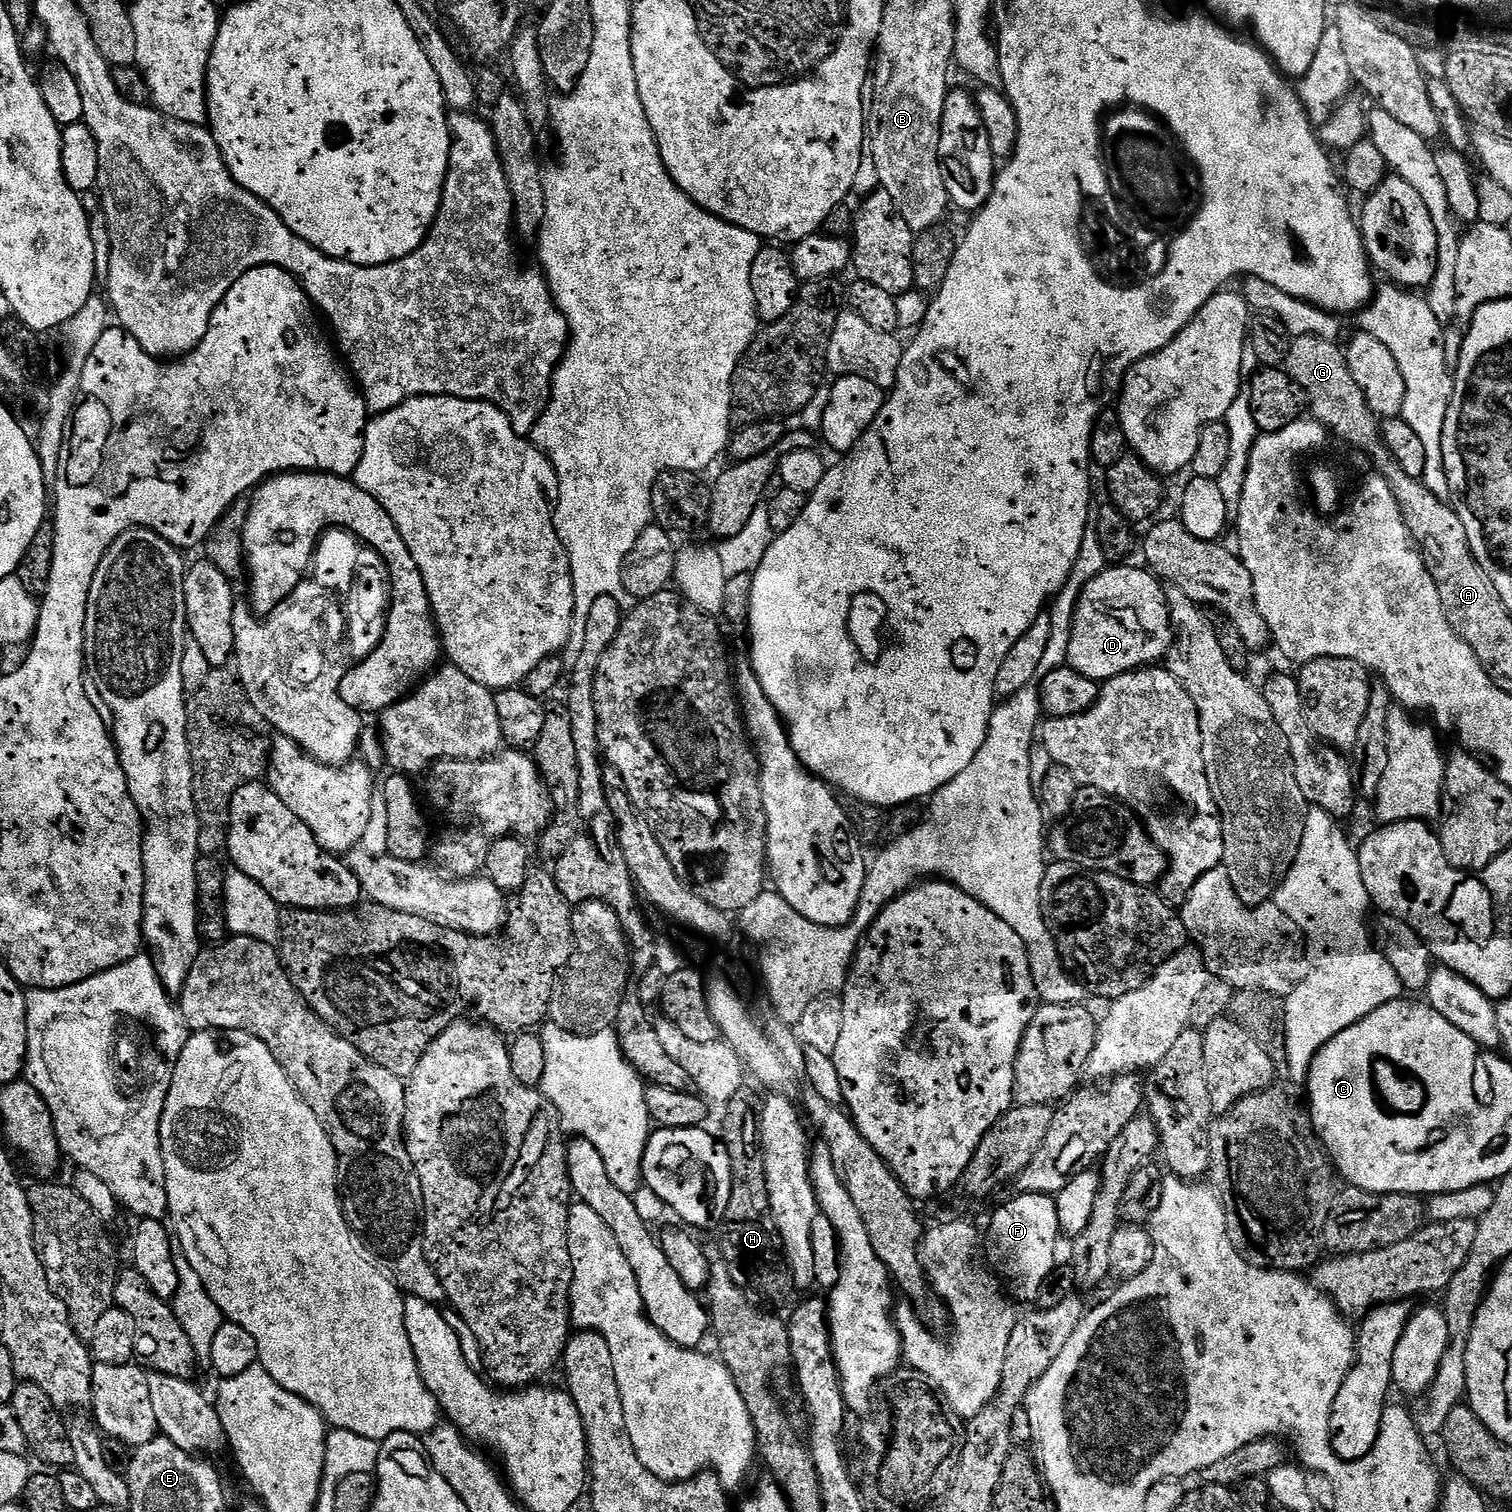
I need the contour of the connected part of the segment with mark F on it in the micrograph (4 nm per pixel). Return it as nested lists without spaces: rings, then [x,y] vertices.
[[[1016,1194],[1013,1197],[1013,1200],[1006,1201],[993,1214],[992,1225],[989,1226],[988,1232],[986,1228],[986,1260],[991,1271],[1006,1285],[1013,1301],[1029,1300],[1029,1302],[1035,1302],[1040,1293],[1042,1282],[1046,1282],[1046,1278],[1058,1264],[1056,1239],[1061,1239],[1062,1233],[1058,1222],[1056,1202],[1053,1197],[1042,1194]]]

